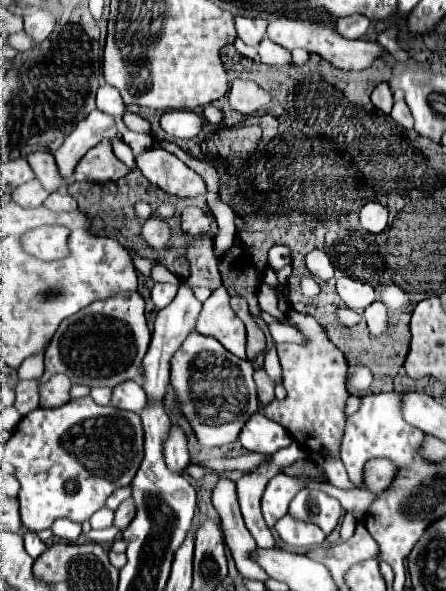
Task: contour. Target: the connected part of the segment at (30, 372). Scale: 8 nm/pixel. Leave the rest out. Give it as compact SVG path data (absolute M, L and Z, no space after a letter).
M43 353L25 359L25 361L21 363L21 367L17 369L17 377L19 377L19 381L39 379L41 375L43 375Z

